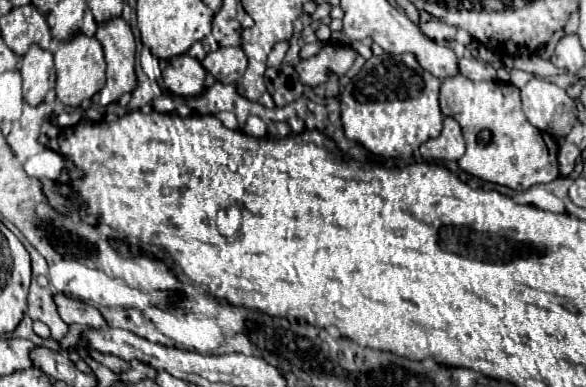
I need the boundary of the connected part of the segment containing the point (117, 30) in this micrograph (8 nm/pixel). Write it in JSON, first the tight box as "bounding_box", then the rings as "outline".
{"bounding_box":[95,17,135,105],"outline":[[[121,17],[101,21],[97,25],[95,37],[103,45],[107,61],[107,83],[99,91],[99,103],[109,105],[117,101],[123,93],[135,89],[135,37],[129,25]]]}

